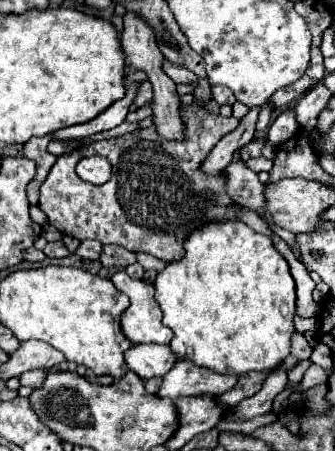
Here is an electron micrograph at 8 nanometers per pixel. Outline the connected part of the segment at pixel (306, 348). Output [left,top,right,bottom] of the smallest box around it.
[282,333,312,369]

